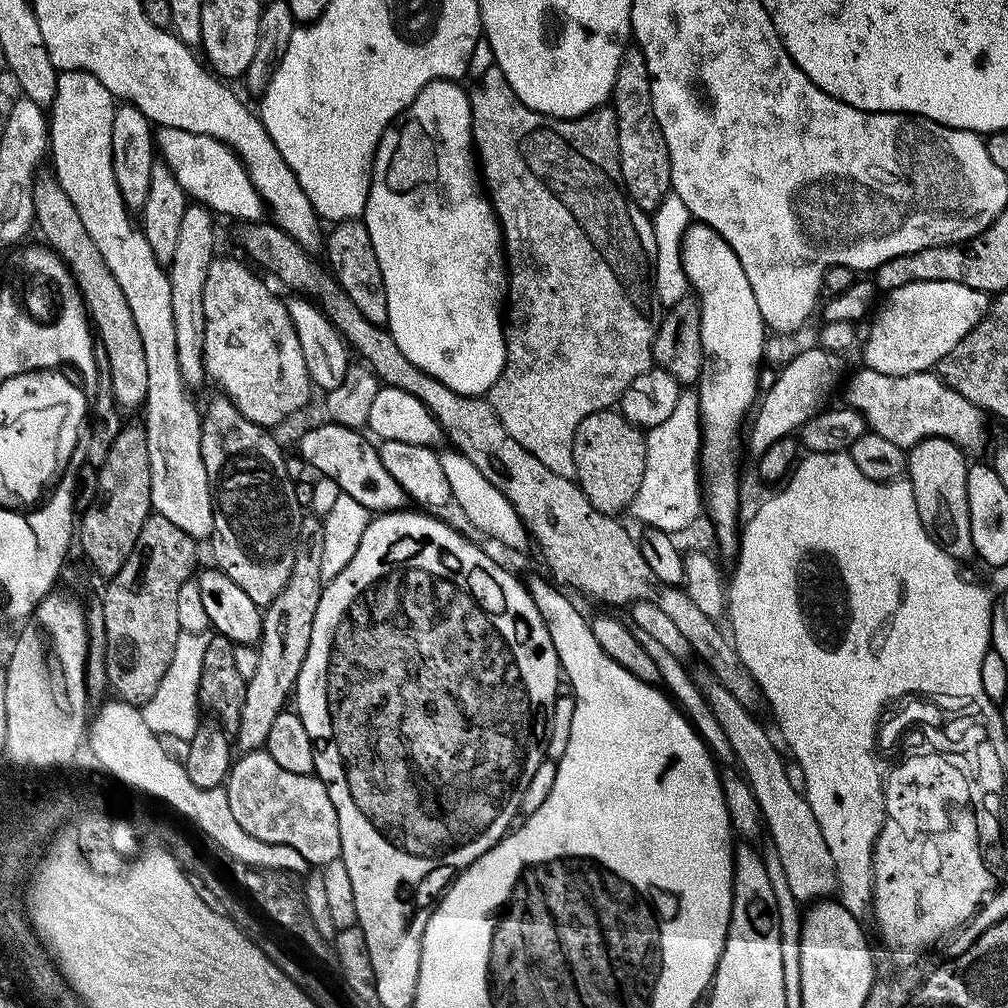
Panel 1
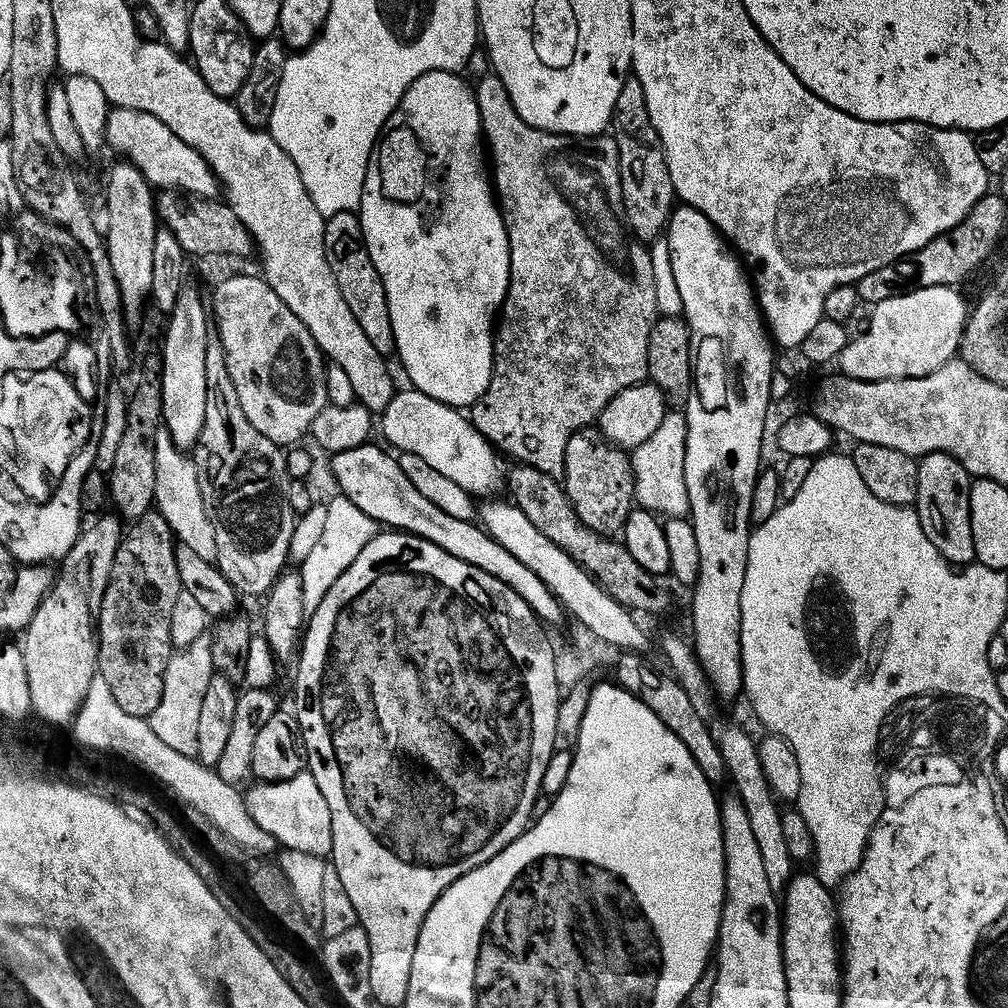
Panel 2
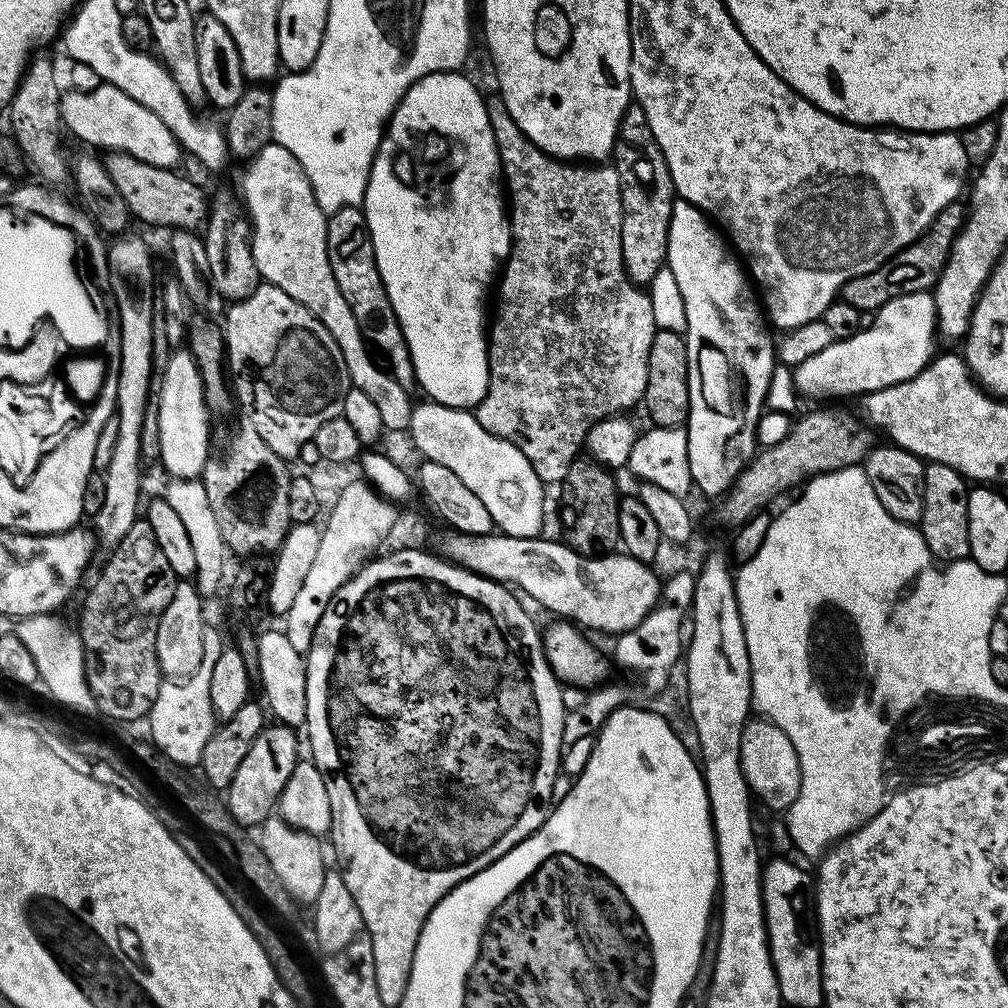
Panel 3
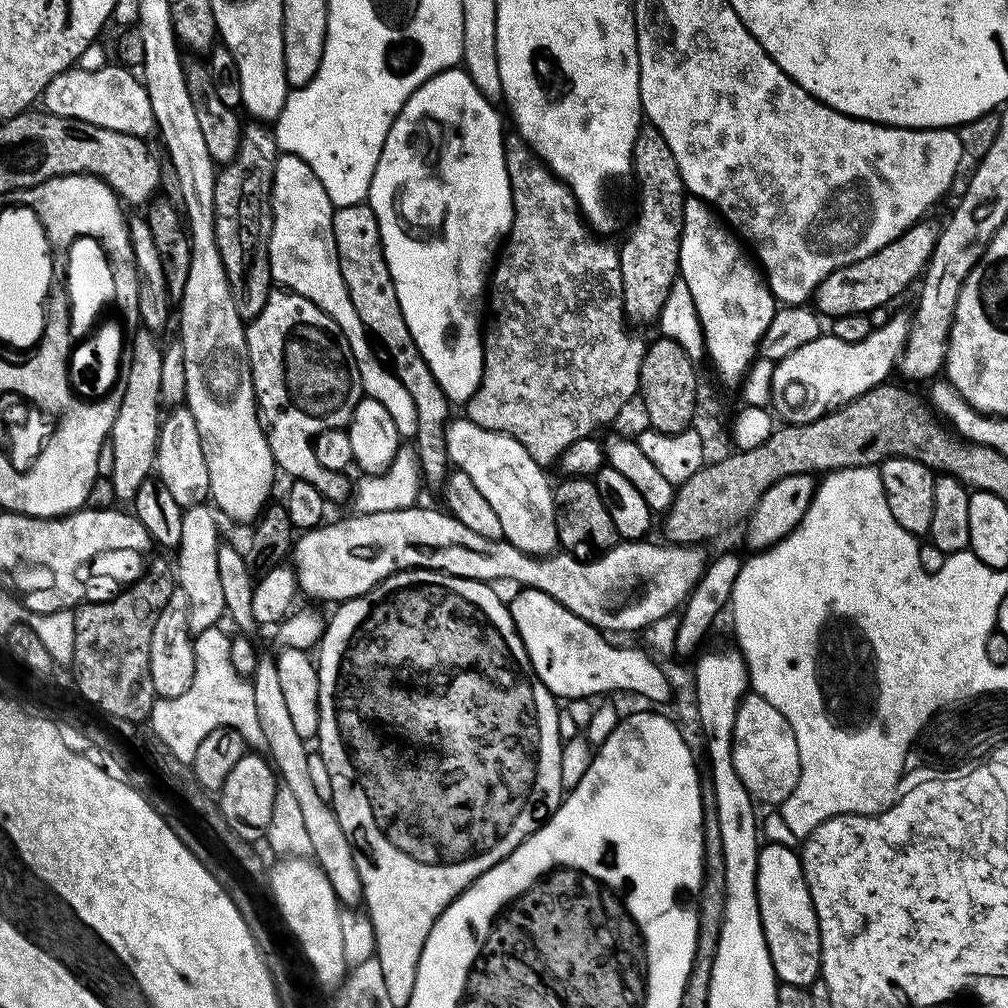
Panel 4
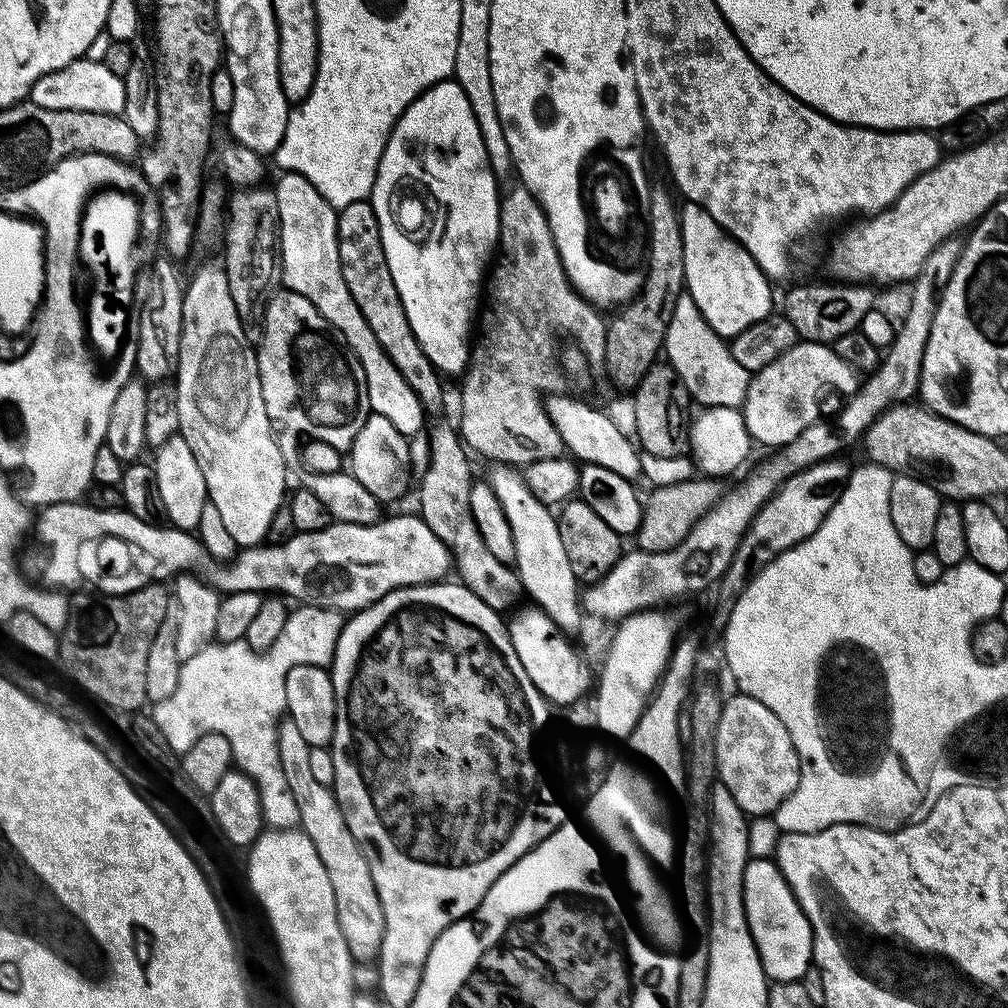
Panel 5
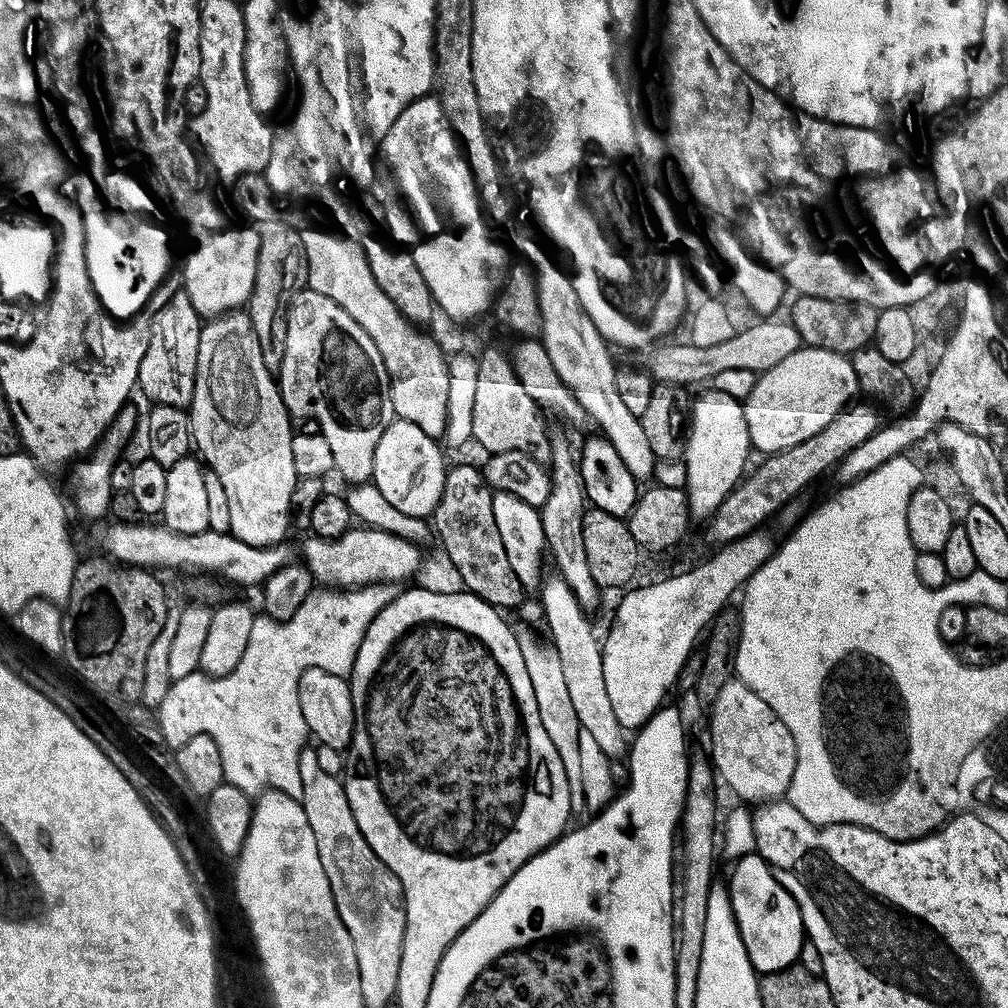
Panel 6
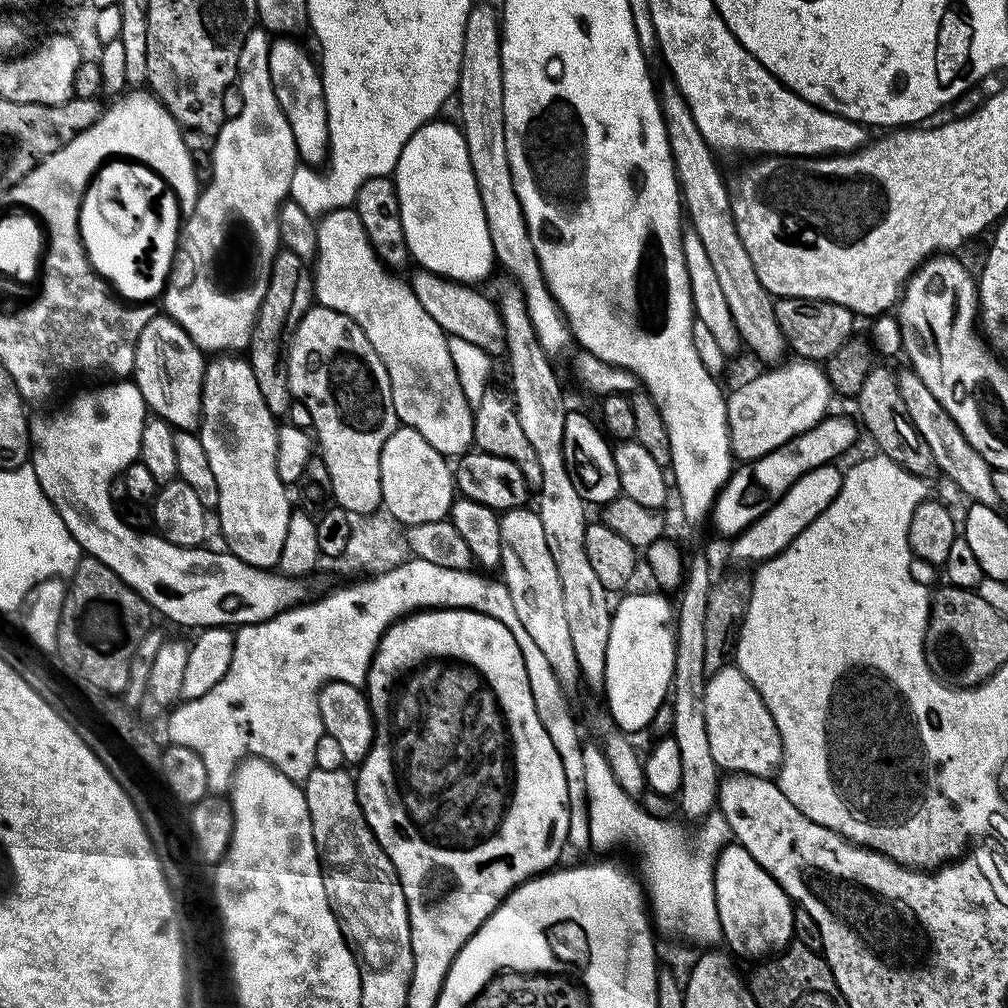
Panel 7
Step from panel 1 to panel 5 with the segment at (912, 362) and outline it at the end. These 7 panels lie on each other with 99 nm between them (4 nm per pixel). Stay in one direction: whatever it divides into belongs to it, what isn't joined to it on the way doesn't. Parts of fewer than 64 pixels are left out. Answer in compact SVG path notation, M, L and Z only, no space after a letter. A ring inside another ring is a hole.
M799 342L793 345L751 377L749 390L742 407L748 435L757 445L765 444L768 450L775 450L784 444L794 442L794 438L798 438L798 434L802 434L802 430L806 430L821 419L820 403L831 394L832 388L836 392L851 394L858 387L856 377L858 377L856 368L844 361L832 346L811 342Z

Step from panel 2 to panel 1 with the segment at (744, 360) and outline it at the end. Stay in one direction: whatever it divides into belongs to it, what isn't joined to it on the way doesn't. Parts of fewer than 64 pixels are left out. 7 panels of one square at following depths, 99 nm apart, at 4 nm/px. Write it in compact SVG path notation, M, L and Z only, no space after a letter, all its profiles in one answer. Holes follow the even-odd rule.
M693 222L688 225L684 232L684 237L680 243L680 253L682 254L682 266L686 270L686 278L688 279L691 291L700 303L701 310L701 334L702 334L702 350L704 351L704 374L698 381L698 391L700 393L700 418L702 421L702 451L700 454L700 466L704 473L702 476L702 500L706 505L706 515L712 520L714 530L716 531L716 544L718 548L725 552L729 558L737 555L740 547L740 533L742 531L742 516L740 520L740 476L736 473L736 439L741 439L740 427L744 424L744 415L753 411L754 405L758 400L760 388L760 366L764 357L764 348L766 341L766 325L762 314L758 310L758 302L754 299L754 290L750 290L750 278L746 278L746 270L742 270L742 262L738 262L738 254L734 254L734 250L730 250L728 243L721 238L714 229L708 224Z

